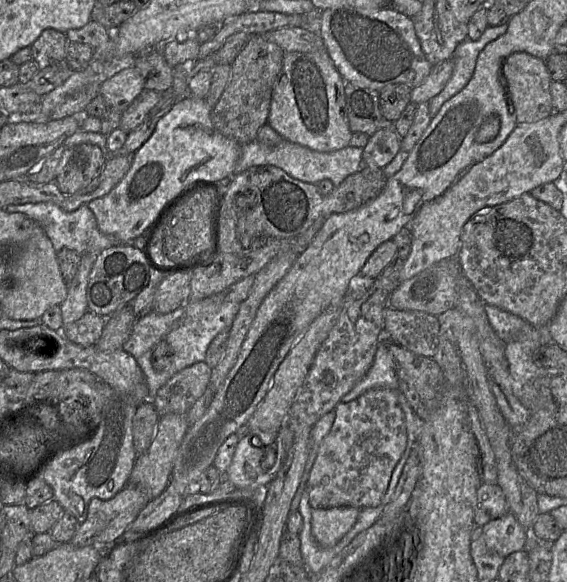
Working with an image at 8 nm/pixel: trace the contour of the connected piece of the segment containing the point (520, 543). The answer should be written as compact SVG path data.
M510 512L490 520L481 527L487 548L504 558L524 549L530 531L515 521Z

